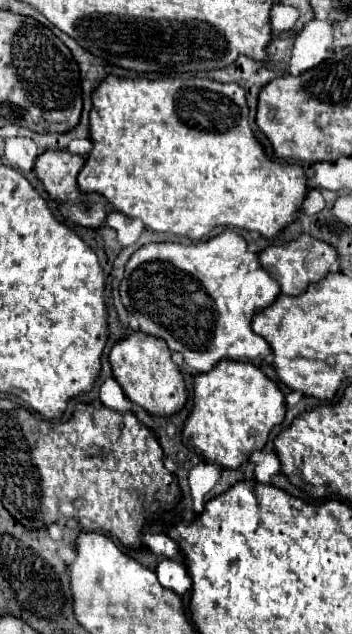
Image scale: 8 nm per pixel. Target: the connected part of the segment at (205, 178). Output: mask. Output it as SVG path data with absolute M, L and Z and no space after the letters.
M108 76L92 94L94 110L90 112L90 138L94 148L90 150L86 164L78 176L78 184L84 192L98 192L102 194L110 206L130 218L140 218L146 228L156 232L168 232L176 236L188 236L192 240L200 240L206 236L214 226L236 226L250 232L258 232L264 238L272 240L276 238L288 224L292 224L298 218L298 212L302 208L302 202L310 190L304 170L298 164L286 164L286 162L274 162L266 156L262 144L256 140L256 136L250 130L248 124L248 106L246 106L246 92L240 90L236 84L222 84L208 78L160 78L160 80L146 80L146 78L118 78Z

